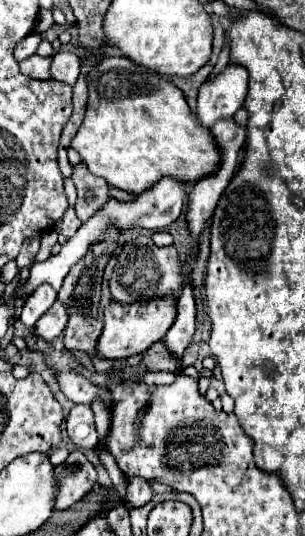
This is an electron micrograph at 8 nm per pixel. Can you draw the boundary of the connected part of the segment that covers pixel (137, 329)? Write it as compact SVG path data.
M165 296L149 302L135 302L131 306L111 302L105 308L103 316L105 316L105 328L97 340L95 352L103 360L123 360L135 354L143 354L153 342L165 336L165 332L175 320L175 296Z

